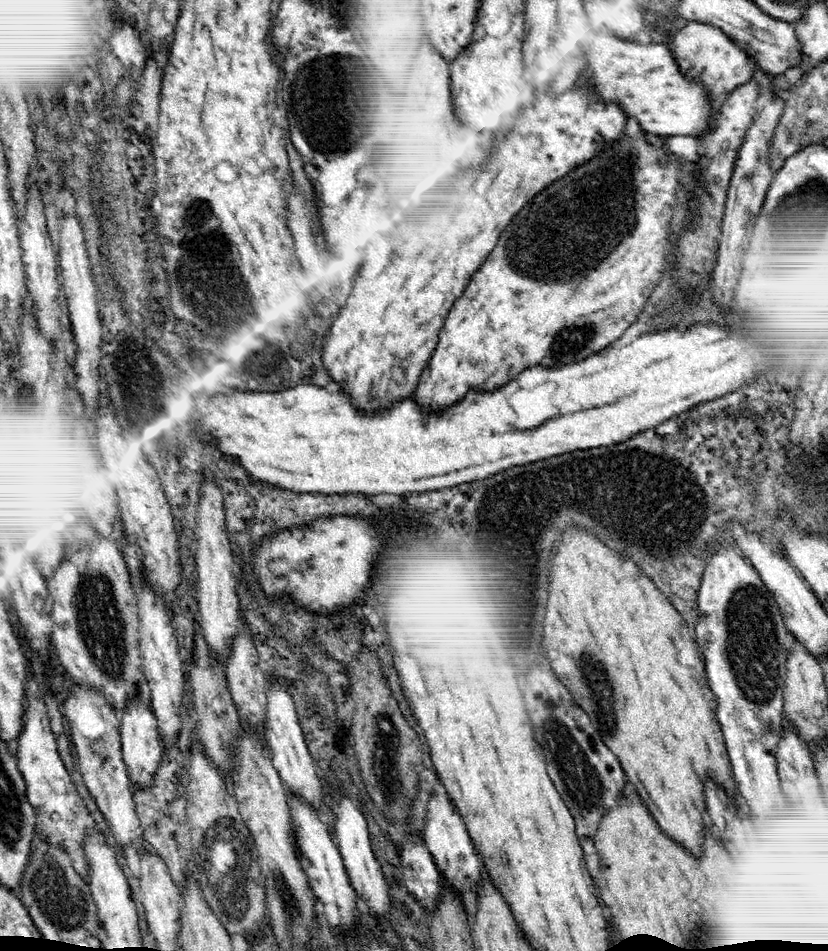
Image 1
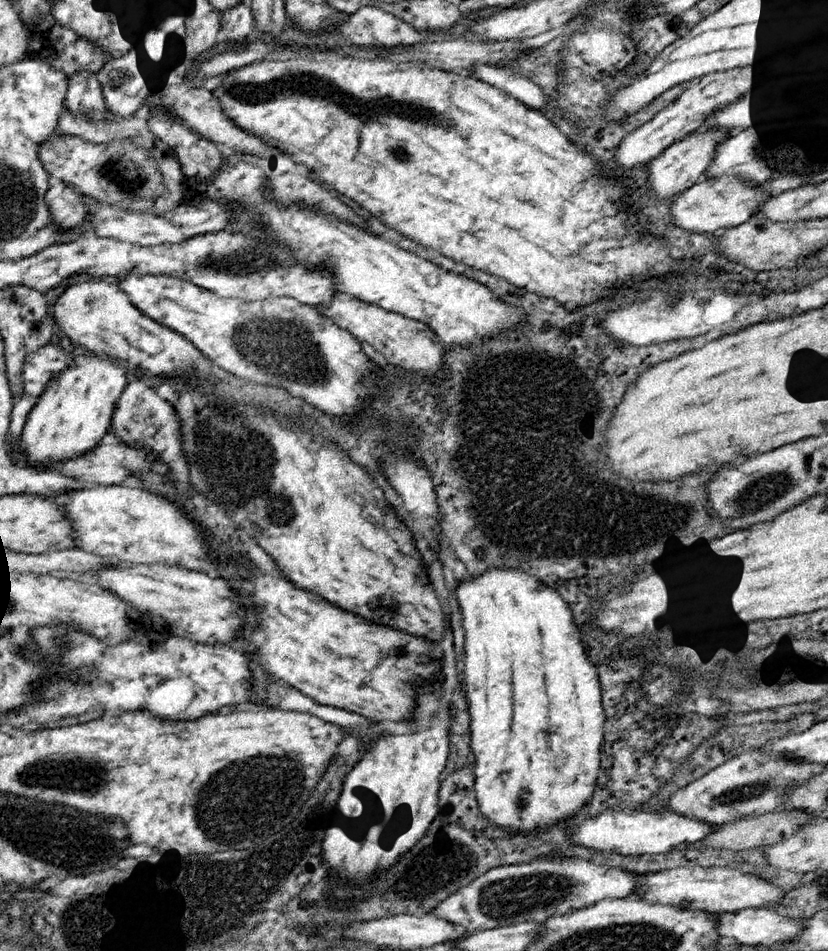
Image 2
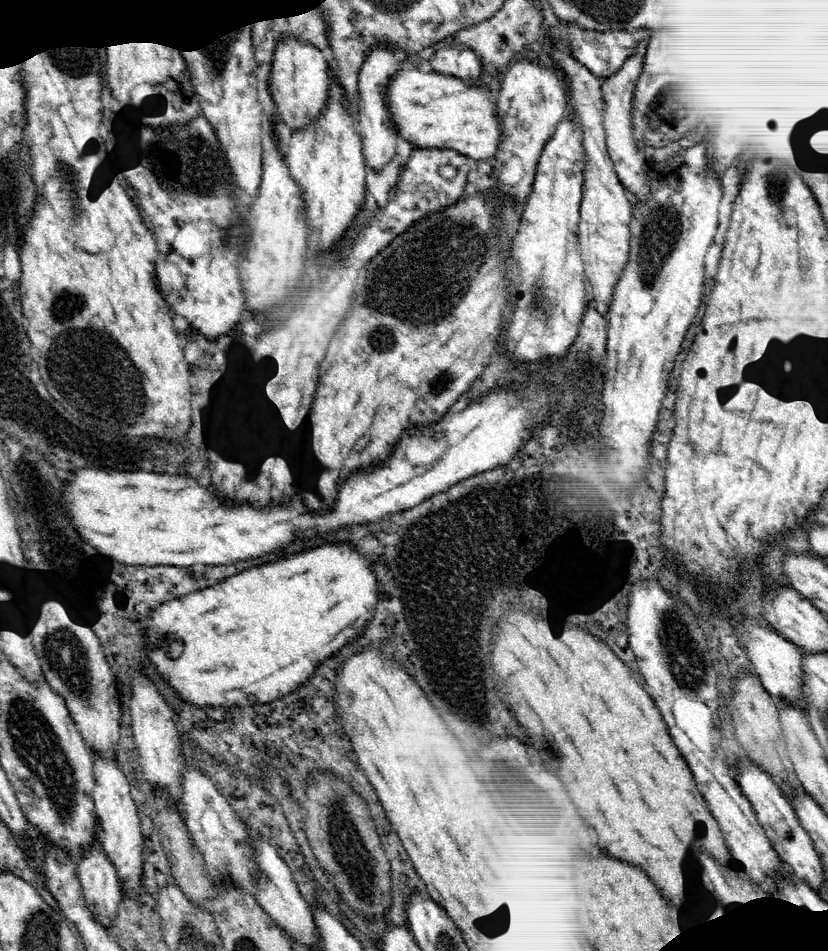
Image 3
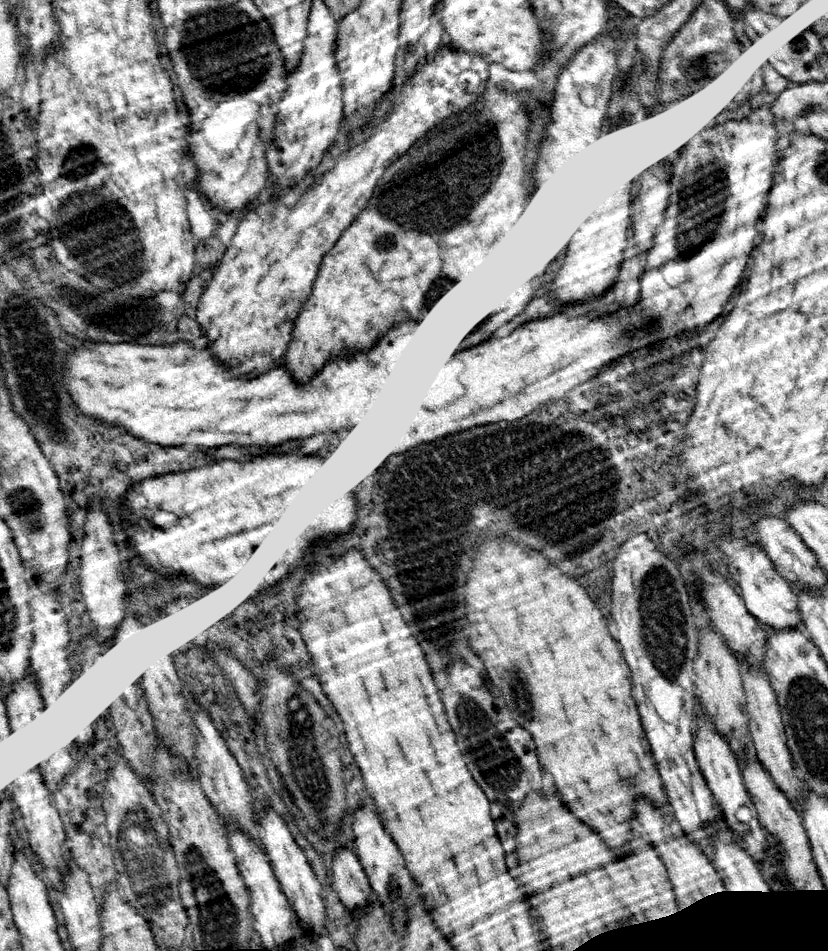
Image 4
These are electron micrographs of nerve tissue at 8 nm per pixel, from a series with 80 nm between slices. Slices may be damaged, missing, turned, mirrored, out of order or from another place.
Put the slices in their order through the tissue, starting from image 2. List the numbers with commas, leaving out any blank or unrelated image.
2, 3, 4, 1

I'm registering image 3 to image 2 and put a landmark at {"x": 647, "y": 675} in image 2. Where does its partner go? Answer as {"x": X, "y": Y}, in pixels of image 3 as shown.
{"x": 316, "y": 737}

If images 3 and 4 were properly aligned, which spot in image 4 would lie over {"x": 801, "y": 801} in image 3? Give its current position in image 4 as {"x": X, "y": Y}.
{"x": 762, "y": 797}

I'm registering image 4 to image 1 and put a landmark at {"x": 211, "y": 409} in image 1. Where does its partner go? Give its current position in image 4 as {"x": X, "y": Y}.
{"x": 95, "y": 367}

